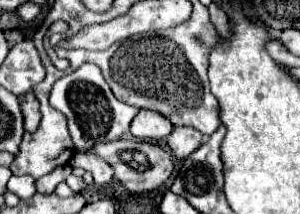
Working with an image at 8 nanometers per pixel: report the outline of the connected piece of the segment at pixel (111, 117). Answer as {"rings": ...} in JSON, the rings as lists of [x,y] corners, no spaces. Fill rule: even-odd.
{"rings":[[[83,64],[75,72],[57,80],[53,84],[49,102],[53,108],[57,108],[59,112],[67,116],[69,132],[71,132],[77,152],[87,152],[95,144],[101,144],[101,142],[119,140],[125,132],[129,132],[129,124],[137,114],[137,108],[127,106],[113,96],[99,66],[95,64]]]}

